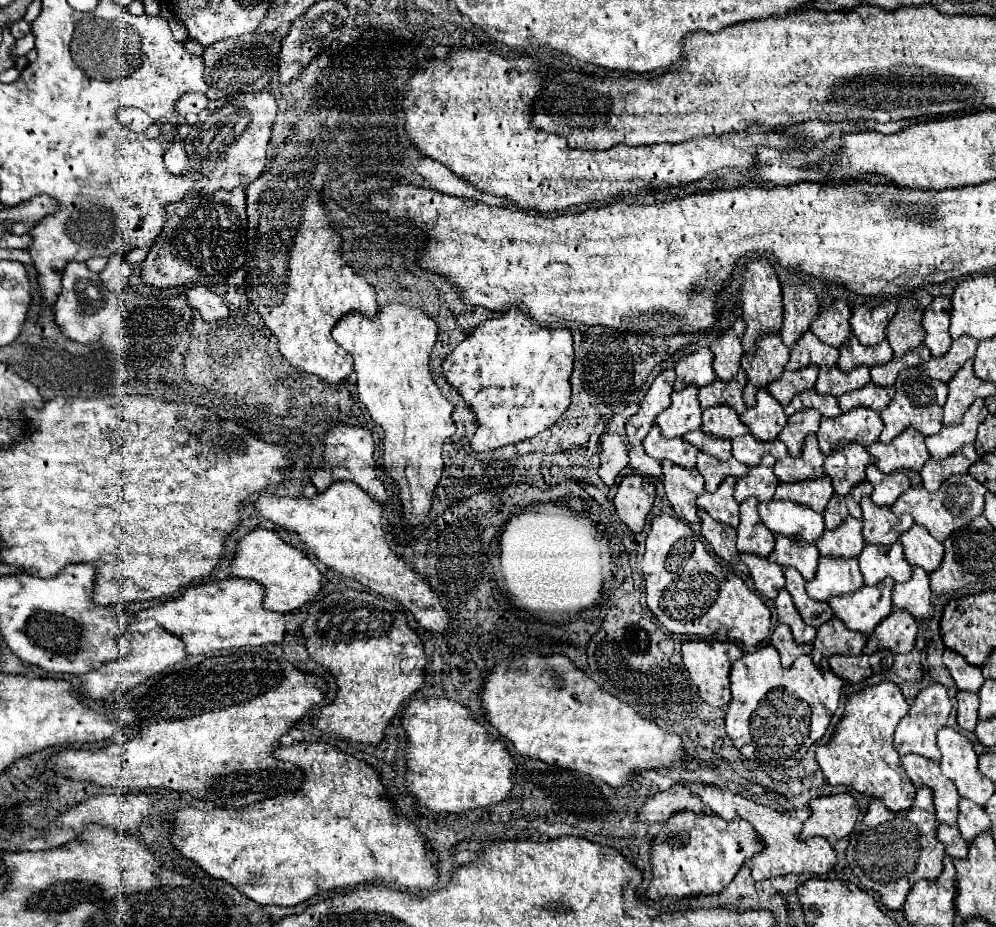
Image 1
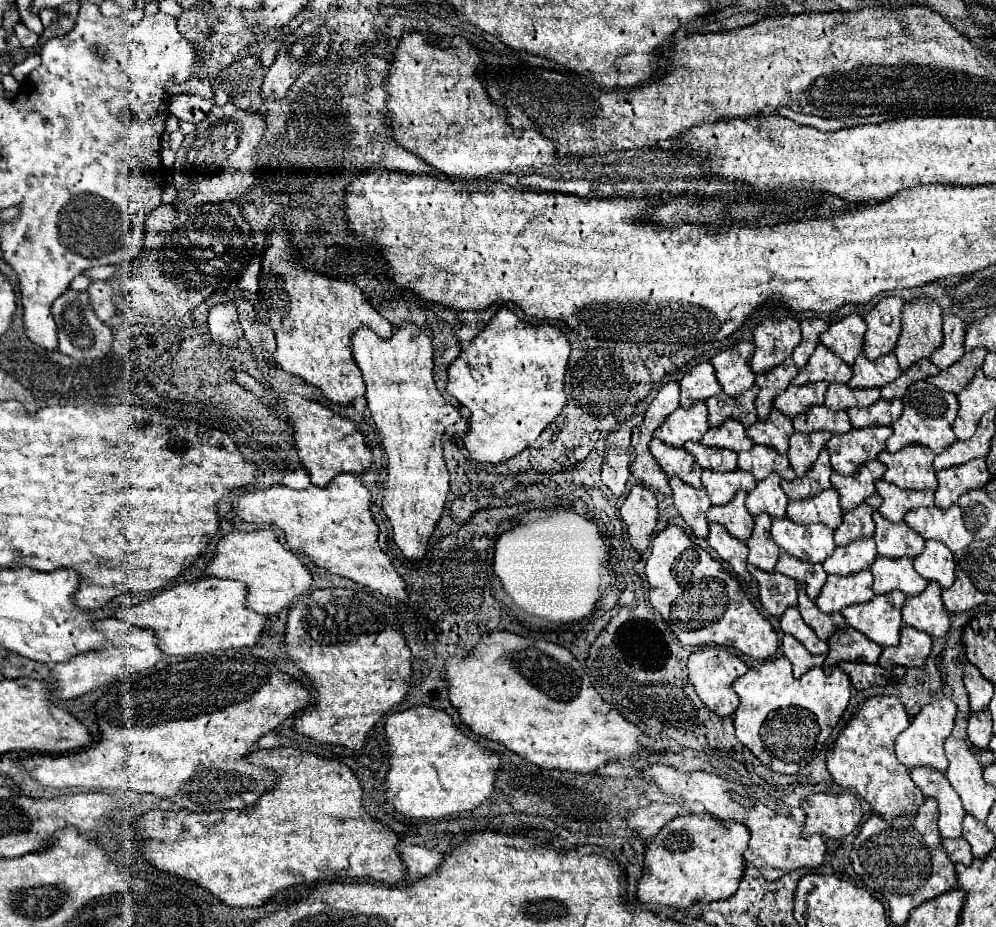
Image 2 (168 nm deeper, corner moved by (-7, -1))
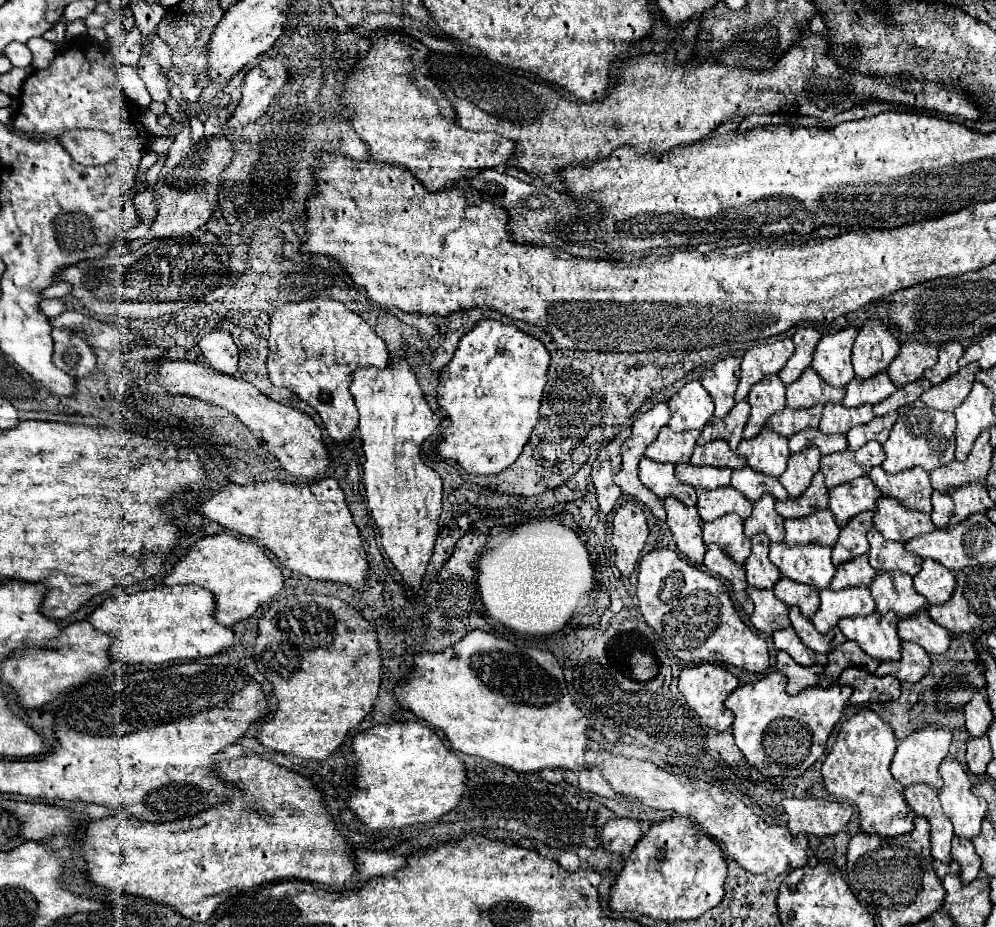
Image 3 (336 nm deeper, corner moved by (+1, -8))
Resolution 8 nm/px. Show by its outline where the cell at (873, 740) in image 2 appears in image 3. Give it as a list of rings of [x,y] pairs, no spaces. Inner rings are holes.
[[[861,708],[847,720],[845,738],[835,740],[831,752],[823,762],[823,782],[829,794],[839,800],[847,800],[859,808],[861,830],[877,836],[899,836],[913,830],[915,812],[903,798],[903,786],[893,780],[889,772],[891,758],[895,754],[897,738],[893,730],[869,708]]]

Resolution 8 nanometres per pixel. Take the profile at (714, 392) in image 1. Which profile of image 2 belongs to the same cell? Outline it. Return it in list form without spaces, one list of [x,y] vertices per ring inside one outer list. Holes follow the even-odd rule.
[[[753,385],[747,393],[733,397],[733,399],[711,397],[709,401],[705,401],[709,407],[709,425],[719,427],[719,425],[723,425],[723,421],[735,419],[735,421],[743,423],[745,429],[749,429],[749,425],[757,423],[757,411],[753,405],[757,393],[759,393],[759,387]]]

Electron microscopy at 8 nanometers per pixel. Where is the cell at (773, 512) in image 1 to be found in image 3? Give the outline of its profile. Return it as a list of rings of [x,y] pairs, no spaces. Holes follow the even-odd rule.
[[[771,542],[769,560],[779,568],[779,572],[795,582],[815,586],[823,590],[829,586],[835,566],[831,562],[831,548],[819,544],[775,544]]]

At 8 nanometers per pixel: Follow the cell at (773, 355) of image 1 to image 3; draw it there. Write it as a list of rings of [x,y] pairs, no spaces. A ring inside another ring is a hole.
[[[777,374],[765,376],[765,380],[761,380],[751,388],[747,402],[751,404],[751,416],[743,432],[745,440],[757,436],[757,432],[773,412],[785,408],[785,384]]]

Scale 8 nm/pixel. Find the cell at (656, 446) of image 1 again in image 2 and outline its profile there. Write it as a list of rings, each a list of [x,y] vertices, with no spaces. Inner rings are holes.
[[[651,439],[649,451],[655,457],[657,465],[667,473],[667,477],[681,477],[687,485],[693,485],[695,489],[701,487],[701,467],[695,463],[693,455],[689,455],[685,449],[669,447],[657,439]]]

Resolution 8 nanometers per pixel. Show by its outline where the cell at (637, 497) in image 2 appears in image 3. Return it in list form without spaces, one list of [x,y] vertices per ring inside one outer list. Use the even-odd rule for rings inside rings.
[[[633,500],[621,504],[613,516],[613,538],[611,538],[611,542],[617,550],[617,568],[625,576],[633,574],[633,570],[639,562],[641,550],[645,546],[643,534],[647,538],[649,528],[647,528],[647,520],[645,520],[641,506]]]

